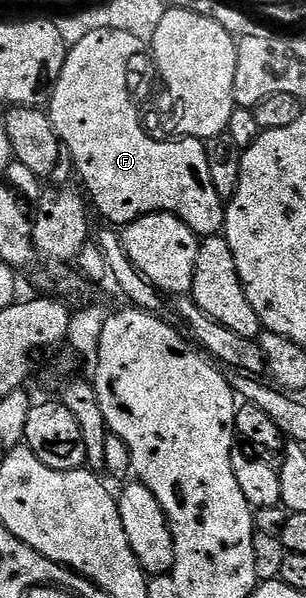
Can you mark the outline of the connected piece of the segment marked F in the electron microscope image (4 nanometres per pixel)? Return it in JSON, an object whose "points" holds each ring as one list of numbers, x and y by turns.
{"points":[[96,30,80,39,77,45,65,53,63,70,47,101,49,121,53,124,68,159,69,156,73,159,73,164,85,183,84,191,92,207,101,211,105,222,113,226,124,226,149,212,170,212,179,217,192,232,197,233,198,237,216,236,225,227,226,205,215,190,215,182,211,182,211,169,207,167,204,143,188,138,156,140,145,133,142,118,133,116,129,92,125,92,127,66,131,57,146,47,145,42,124,30]]}

